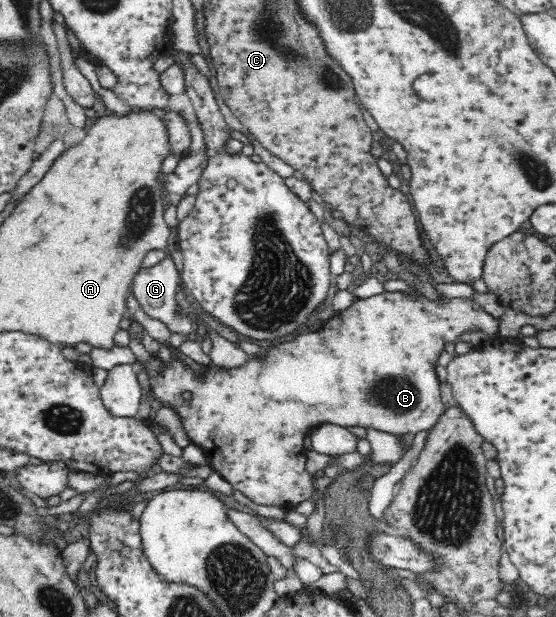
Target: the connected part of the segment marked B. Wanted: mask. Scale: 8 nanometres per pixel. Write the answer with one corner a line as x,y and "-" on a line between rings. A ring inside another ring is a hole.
387,292
383,295
375,295
375,297
369,297
369,299
356,299
355,303
341,311
341,313
335,312
333,317
325,321
321,328
321,333
317,329
317,333
309,333
309,335
299,335
299,337
293,337
290,341
282,342
281,345
269,347
265,350
265,355
259,358
256,356
249,357
249,363
239,367
239,369
219,369
212,364
206,365
205,371
195,371
183,361
174,358
170,363
163,365
161,359
157,356
151,356
149,377
151,390
155,392
157,400
163,404
163,407
167,406
177,410
179,416
181,416
181,422
185,430
187,430
188,437
191,441
197,443
205,452
209,453
209,460
212,461
213,471
221,474
224,479
229,481
233,485
234,490
241,492
251,503
255,505
261,505
261,507
280,507
287,511
293,511
300,503
308,501
314,497
314,485
311,484
311,475
307,472
306,467
306,455
307,444
305,443
305,437
316,427
333,423
341,427
371,427
385,433
393,434
395,436
411,434
413,437
421,430
430,430
433,425
437,423
437,420
441,417
441,414
446,410
447,405
441,402
440,398
440,383
435,372
435,363
439,357
439,353
443,351
445,343
455,343
459,341
459,337
465,333
465,331
484,331
489,337
489,340
494,340
495,335
499,335
499,323
497,319
493,319
490,315
482,313
470,298
467,297
453,297
447,298
440,296
438,301
431,301
424,295
417,296
416,294
407,294
404,292
-
183,392
191,392
191,401
186,403
182,399

